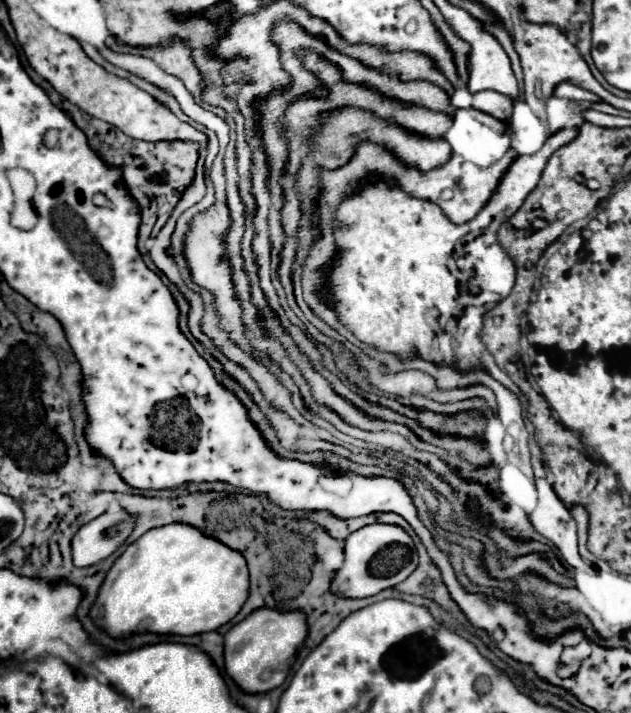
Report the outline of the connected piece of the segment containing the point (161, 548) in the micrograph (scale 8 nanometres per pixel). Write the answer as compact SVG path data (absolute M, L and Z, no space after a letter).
M165 524L161 528L153 528L153 532L147 532L145 536L141 536L139 540L135 540L133 544L127 546L123 556L111 566L111 570L109 570L103 586L101 586L101 592L97 596L97 602L91 608L91 616L99 616L101 610L103 610L103 628L107 628L109 632L121 632L117 636L127 636L131 632L157 632L157 634L191 636L191 634L201 634L201 632L217 630L219 626L231 622L239 614L239 610L245 604L247 596L249 596L249 568L247 568L247 560L245 560L245 556L241 552L221 544L217 538L201 534L197 528L193 528L189 524Z

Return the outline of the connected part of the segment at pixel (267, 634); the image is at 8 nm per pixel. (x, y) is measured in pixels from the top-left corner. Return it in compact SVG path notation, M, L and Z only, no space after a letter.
M259 608L225 634L225 670L245 692L269 692L281 686L295 662L297 648L307 638L307 614L303 610L279 612Z

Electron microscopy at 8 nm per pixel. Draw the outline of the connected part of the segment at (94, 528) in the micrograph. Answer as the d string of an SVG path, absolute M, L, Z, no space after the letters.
M125 508L109 510L87 522L75 534L73 548L73 564L75 566L91 566L99 560L111 556L119 546L127 542L135 528L135 516Z

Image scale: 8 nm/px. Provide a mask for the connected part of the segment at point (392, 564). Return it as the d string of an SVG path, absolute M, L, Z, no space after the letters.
M369 524L353 532L345 540L345 564L333 576L333 592L349 598L367 598L379 594L385 588L397 586L403 582L419 564L419 554L411 536L393 524Z

